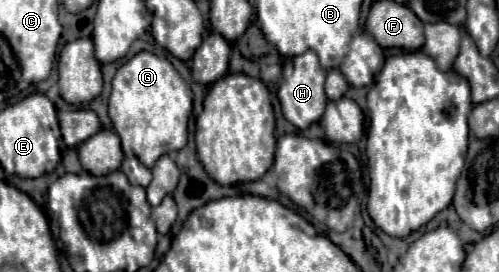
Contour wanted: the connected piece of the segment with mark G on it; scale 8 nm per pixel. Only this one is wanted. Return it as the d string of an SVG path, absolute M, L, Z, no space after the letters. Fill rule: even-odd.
M142 51L116 71L108 99L108 113L122 139L122 149L126 151L128 145L146 167L152 167L160 155L180 151L186 145L192 91L166 57Z

